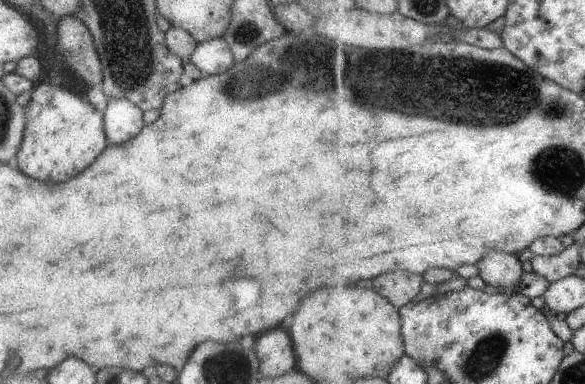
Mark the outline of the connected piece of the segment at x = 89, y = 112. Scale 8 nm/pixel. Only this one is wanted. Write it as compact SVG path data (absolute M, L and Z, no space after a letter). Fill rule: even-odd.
M47 82L37 84L33 88L31 98L25 106L23 139L17 152L17 168L37 180L47 182L65 182L67 178L83 172L97 156L108 146L103 133L103 116L89 104L84 102L73 90L62 85L51 85Z

